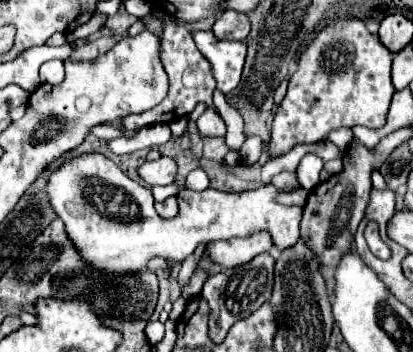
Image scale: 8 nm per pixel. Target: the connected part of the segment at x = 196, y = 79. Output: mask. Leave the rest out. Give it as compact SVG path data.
M163 16L161 22L163 22L163 32L159 36L159 40L161 40L161 60L163 60L163 68L169 76L169 94L163 100L163 104L157 104L151 110L141 112L141 114L125 116L123 124L125 124L125 130L129 130L129 132L137 132L143 126L169 124L173 120L179 120L181 116L189 116L199 102L207 104L209 108L213 108L217 112L217 108L211 100L211 94L217 86L215 78L211 78L211 64L207 62L207 58L201 56L201 52L197 50L195 42L191 38L191 32L185 26L177 24L175 16Z

